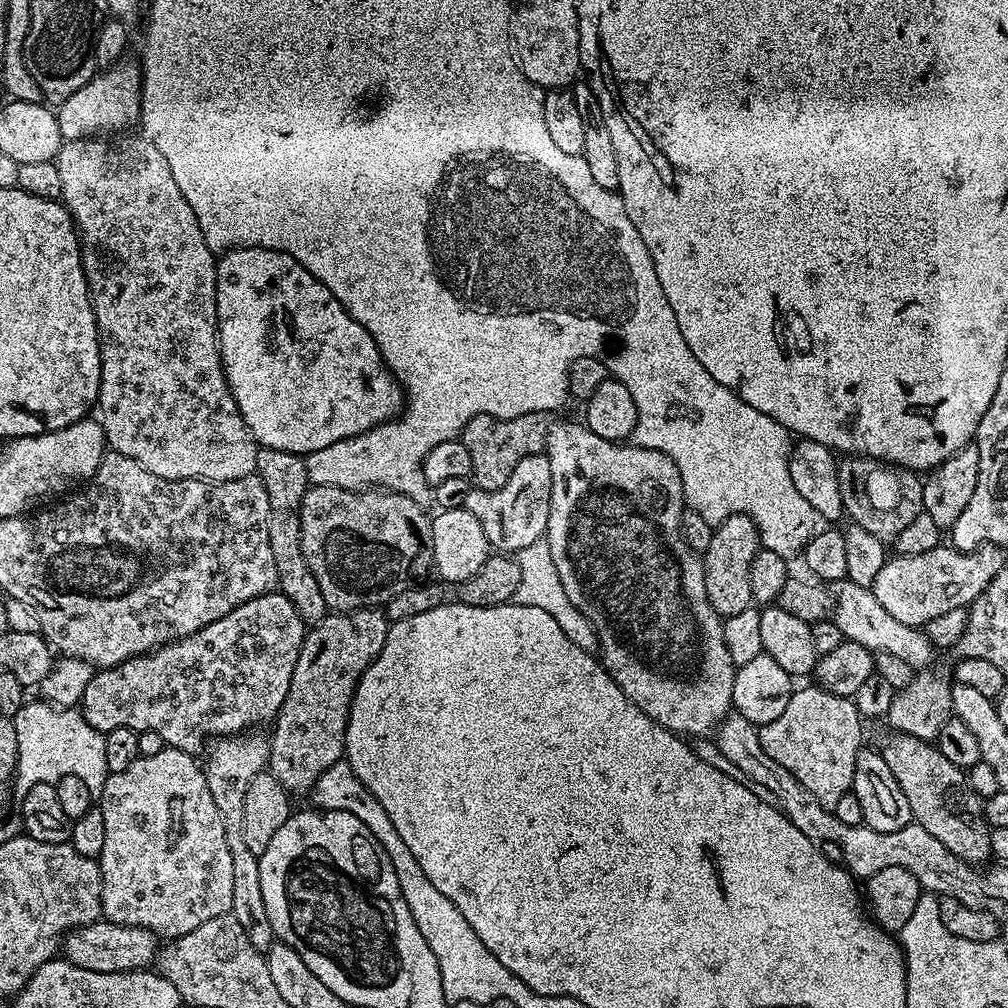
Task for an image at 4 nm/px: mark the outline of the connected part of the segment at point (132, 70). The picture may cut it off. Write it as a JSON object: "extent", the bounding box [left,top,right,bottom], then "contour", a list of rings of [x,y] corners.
{"extent":[55,58,140,140],"contour":[[[121,58],[107,70],[97,71],[82,90],[75,92],[55,109],[58,130],[64,140],[87,140],[120,134],[140,118],[140,65],[135,59]]]}

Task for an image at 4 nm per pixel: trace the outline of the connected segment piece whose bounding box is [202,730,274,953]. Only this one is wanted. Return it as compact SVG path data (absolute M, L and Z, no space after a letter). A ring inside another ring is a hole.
M249 730L238 732L235 736L222 736L211 741L207 749L208 761L202 767L206 786L210 790L210 798L214 798L214 806L218 806L218 814L222 814L222 830L226 834L226 846L230 846L232 868L232 910L231 915L238 918L242 930L259 952L267 953L274 943L270 918L266 914L266 902L262 899L262 874L260 873L260 857L254 855L246 847L242 835L242 821L246 790L250 790L250 782L259 772L268 768L270 740L263 731Z

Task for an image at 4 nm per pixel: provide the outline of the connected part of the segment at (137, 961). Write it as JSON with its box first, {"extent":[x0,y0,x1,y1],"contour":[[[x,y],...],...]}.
{"extent":[62,918,158,972],"contour":[[[101,918],[92,924],[72,929],[62,941],[62,952],[71,964],[82,966],[82,970],[134,972],[147,969],[155,961],[158,955],[158,937],[155,932],[145,928],[111,924]]]}

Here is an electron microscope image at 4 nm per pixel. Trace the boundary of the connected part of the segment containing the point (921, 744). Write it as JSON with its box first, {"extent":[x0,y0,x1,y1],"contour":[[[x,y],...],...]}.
{"extent":[882,734,992,866],"contour":[[[899,734],[889,737],[888,745],[882,748],[886,766],[890,766],[894,782],[902,786],[902,794],[906,794],[906,802],[910,802],[913,821],[934,834],[959,860],[973,866],[983,865],[983,860],[992,856],[992,828],[984,817],[984,800],[970,786],[967,771],[954,766],[935,743]]]}

